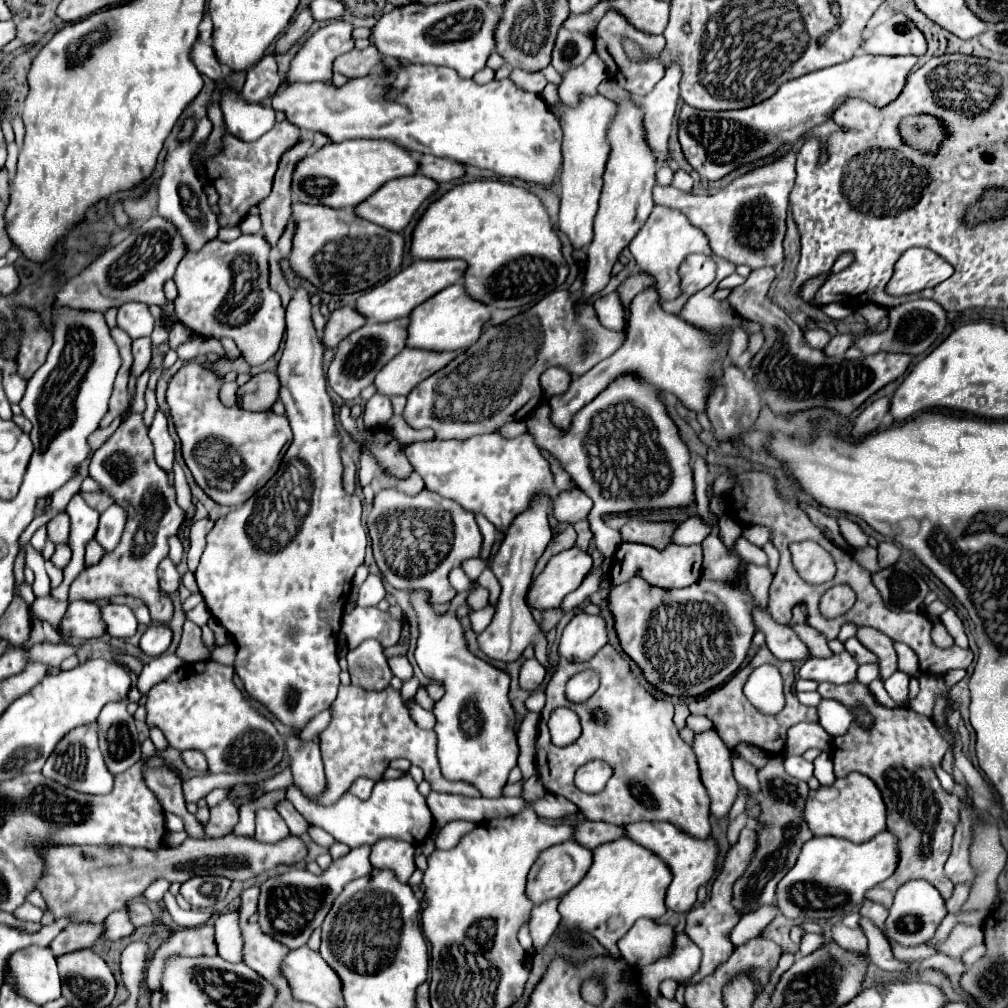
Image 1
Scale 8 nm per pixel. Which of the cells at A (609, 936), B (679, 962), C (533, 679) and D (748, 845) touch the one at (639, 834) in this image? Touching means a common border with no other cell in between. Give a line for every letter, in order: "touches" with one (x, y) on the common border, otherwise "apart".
A: touches (659, 859)
B: apart
C: apart
D: touches (714, 875)

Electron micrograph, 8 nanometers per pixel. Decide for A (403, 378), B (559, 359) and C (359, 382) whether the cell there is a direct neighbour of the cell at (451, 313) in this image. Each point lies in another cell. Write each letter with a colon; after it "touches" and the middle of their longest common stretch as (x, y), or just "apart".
A: touches (430, 350)
B: touches (475, 342)
C: touches (406, 331)

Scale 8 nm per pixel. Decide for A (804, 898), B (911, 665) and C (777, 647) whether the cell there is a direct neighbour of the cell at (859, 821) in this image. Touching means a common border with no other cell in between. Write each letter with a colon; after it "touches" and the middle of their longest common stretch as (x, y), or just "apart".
A: touches (848, 839)
B: apart
C: apart

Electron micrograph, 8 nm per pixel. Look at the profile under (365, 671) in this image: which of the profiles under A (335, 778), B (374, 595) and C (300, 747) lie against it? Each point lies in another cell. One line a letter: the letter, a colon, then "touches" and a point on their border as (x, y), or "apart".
A: touches (368, 689)
B: apart
C: apart

